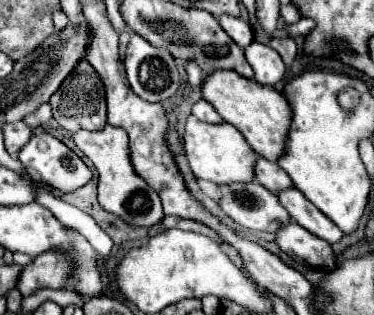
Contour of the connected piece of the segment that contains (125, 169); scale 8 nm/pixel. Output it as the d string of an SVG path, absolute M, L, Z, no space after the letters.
M107 125L103 131L79 131L73 135L75 145L91 159L99 177L99 205L127 221L131 227L153 227L163 219L161 199L155 189L151 189L143 177L139 177L133 169L129 155L129 141L125 131L119 127Z

